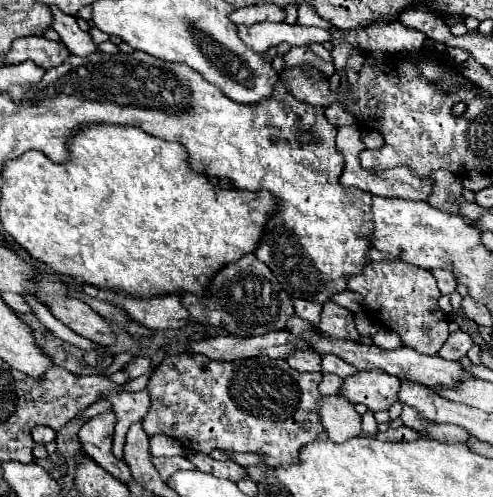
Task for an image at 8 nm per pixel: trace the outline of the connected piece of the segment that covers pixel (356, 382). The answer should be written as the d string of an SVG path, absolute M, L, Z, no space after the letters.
M358 371L344 379L340 395L350 403L362 403L370 411L388 411L398 401L400 379L386 371Z

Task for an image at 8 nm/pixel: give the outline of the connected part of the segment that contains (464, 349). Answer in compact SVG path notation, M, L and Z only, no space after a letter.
M464 331L450 333L450 337L444 343L444 347L438 351L438 357L450 359L450 361L458 361L458 359L462 359L468 353L468 349L472 345L474 345L474 341L472 341L472 337L468 333L464 333Z

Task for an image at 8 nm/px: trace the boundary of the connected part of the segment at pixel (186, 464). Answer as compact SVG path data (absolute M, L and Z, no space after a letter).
M152 457L152 463L160 477L166 481L170 475L176 471L186 471L186 469L196 469L186 457Z

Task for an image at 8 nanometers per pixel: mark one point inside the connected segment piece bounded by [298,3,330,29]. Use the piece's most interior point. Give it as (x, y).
(306, 16)

